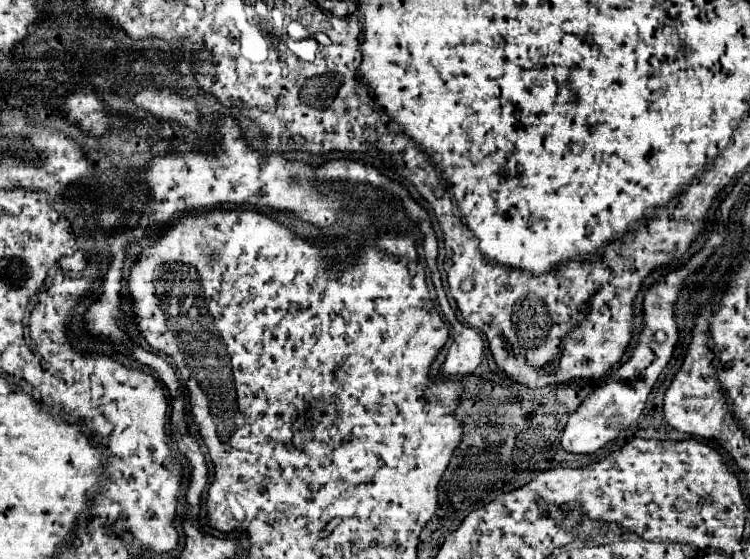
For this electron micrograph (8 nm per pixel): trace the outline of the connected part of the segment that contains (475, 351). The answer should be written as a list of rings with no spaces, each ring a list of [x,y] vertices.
[[[451,319],[451,325],[455,329],[455,335],[447,359],[443,363],[443,373],[447,377],[471,375],[483,361],[483,339],[475,329],[465,327],[455,319]]]

